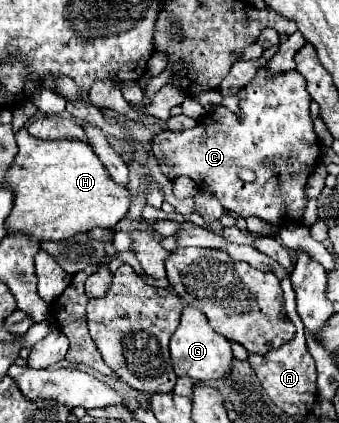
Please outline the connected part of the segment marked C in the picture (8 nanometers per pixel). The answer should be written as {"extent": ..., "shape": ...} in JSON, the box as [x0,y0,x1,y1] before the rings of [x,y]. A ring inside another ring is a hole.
{"extent":[154,66,320,224],"shape":[[[264,66],[258,70],[256,78],[238,92],[240,96],[240,116],[230,112],[228,108],[220,106],[210,116],[202,118],[194,128],[182,132],[160,132],[158,140],[154,140],[154,156],[156,160],[166,160],[174,168],[174,176],[188,176],[196,182],[196,186],[214,196],[222,202],[226,212],[234,212],[242,218],[258,216],[272,224],[282,224],[286,220],[300,222],[302,210],[306,206],[304,186],[308,176],[318,166],[320,144],[312,128],[310,118],[310,94],[306,92],[304,76],[296,70],[284,74],[272,74]],[[240,168],[250,168],[256,174],[254,182],[240,180]]]}

